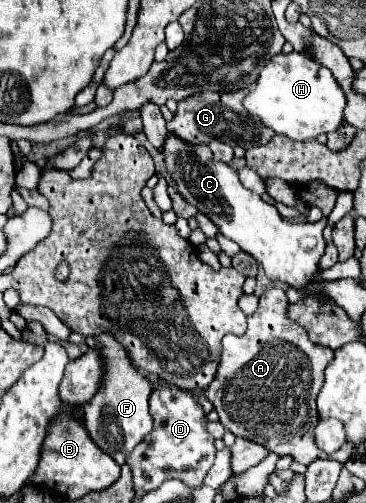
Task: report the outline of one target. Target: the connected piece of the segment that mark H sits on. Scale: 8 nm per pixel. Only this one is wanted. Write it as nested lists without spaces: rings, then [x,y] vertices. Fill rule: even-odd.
[[[292,51],[288,55],[278,53],[270,57],[242,105],[250,111],[250,115],[258,117],[262,125],[274,129],[278,135],[286,135],[294,141],[306,141],[340,127],[346,97],[326,67],[314,63],[304,53]]]

